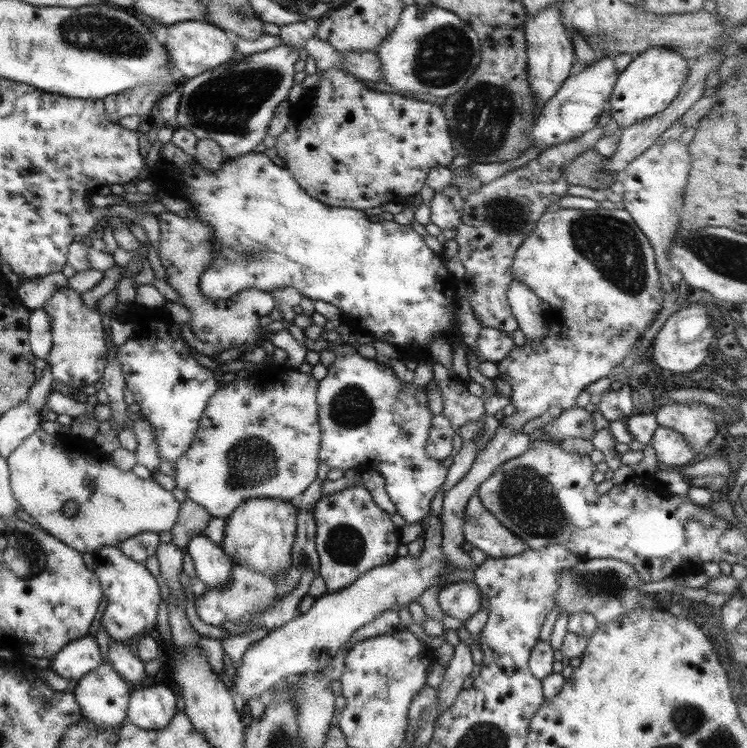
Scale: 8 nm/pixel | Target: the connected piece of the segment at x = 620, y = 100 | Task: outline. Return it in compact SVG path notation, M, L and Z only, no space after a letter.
M652 47L639 54L628 67L619 74L610 98L612 127L625 130L636 122L666 111L680 95L691 68L687 61L674 49Z

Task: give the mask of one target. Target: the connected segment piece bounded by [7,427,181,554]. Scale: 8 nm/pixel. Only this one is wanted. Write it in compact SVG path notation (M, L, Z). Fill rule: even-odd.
M42 429L21 441L20 446L7 458L10 472L10 486L18 504L38 522L50 536L56 538L80 553L98 551L104 546L119 548L122 541L143 532L168 532L172 530L180 514L181 503L172 492L166 490L154 479L142 479L133 471L122 471L104 457L92 455L86 448L68 442L68 436L50 435ZM68 500L78 502L77 513L67 517L62 507Z

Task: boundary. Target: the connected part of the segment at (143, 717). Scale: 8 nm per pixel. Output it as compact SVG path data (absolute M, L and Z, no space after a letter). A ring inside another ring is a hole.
M148 686L131 693L127 718L142 730L162 730L177 713L175 688Z

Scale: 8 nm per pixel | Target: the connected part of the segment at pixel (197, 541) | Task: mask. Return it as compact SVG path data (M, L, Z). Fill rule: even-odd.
M201 534L189 542L187 549L194 561L196 575L207 589L219 590L229 582L232 564L220 546Z

